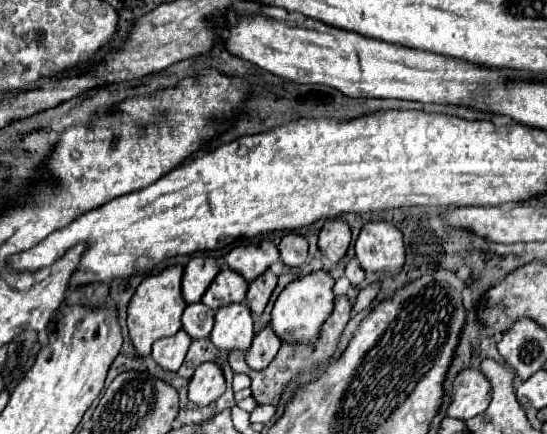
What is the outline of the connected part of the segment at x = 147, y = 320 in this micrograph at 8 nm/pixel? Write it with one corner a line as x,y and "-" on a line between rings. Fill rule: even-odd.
169,266
163,272
145,278
129,302
127,328
135,352
143,358
151,354
151,344
155,340
175,336
181,330
181,314
185,310
185,302
181,296
181,276
183,276
181,266

